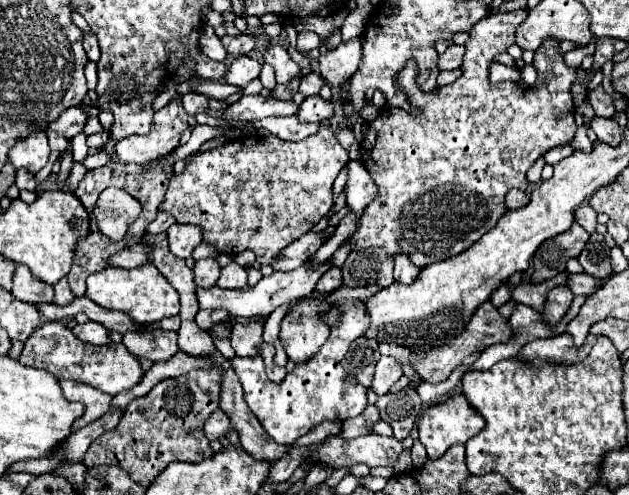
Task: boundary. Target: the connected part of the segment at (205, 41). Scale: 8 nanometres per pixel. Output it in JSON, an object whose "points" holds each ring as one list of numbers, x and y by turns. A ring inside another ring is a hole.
{"points":[[203,25,201,37,199,37,199,45,201,45,201,51,209,59,215,59,215,61,225,61,227,59,227,51,225,51,221,39,215,35,215,27]]}

